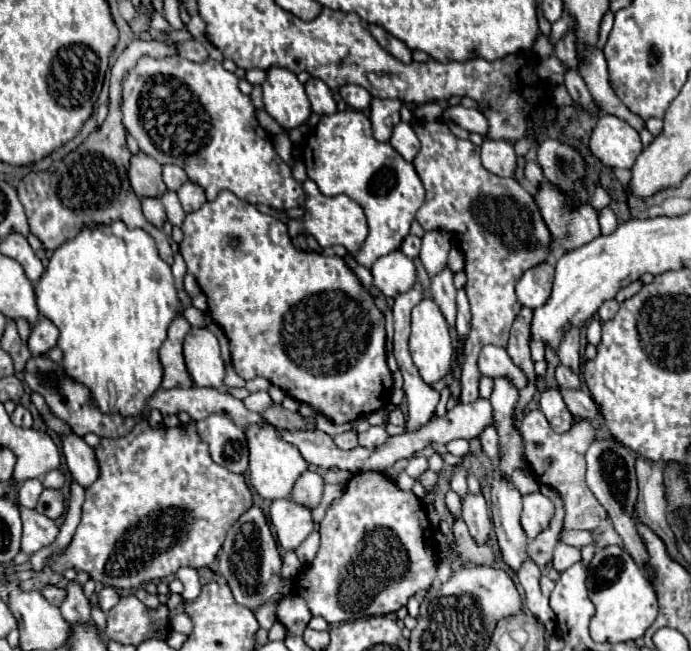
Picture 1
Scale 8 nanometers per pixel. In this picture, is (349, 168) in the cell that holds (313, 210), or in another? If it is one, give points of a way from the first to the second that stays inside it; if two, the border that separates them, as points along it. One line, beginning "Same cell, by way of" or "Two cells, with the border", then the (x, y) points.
Two cells, with the border (309, 178), (316, 183), (321, 194), (328, 197), (344, 194), (348, 195), (352, 201), (358, 203), (364, 210), (364, 215), (366, 215), (368, 231)

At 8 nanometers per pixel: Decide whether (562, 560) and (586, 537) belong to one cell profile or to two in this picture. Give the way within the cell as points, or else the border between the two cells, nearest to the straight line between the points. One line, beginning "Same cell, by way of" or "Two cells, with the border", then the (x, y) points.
Two cells, with the border (560, 542), (567, 543), (568, 545), (574, 546), (575, 548), (581, 550)

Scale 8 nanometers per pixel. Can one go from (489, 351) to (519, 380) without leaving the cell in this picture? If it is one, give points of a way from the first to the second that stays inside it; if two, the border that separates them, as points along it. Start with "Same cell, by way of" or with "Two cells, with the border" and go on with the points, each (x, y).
Same cell, by way of (519, 378)

